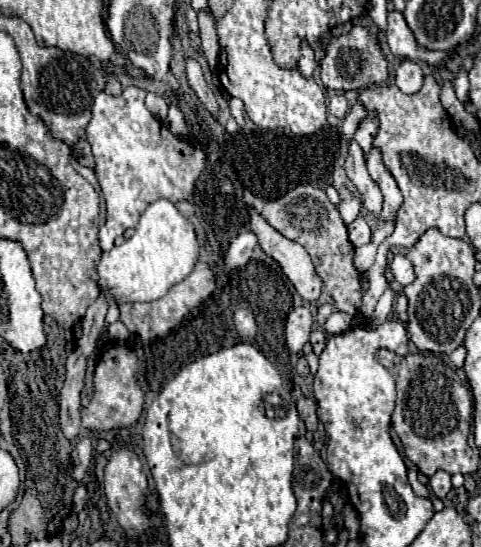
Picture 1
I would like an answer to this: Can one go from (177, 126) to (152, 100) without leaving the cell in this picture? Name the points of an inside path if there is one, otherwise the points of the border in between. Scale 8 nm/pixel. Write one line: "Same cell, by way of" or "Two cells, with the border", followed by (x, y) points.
Two cells, with the border (166, 121), (170, 103)

